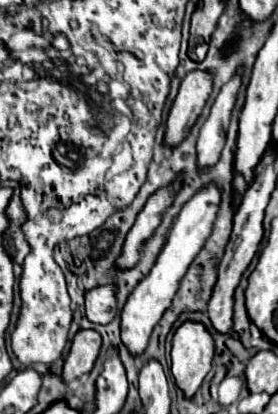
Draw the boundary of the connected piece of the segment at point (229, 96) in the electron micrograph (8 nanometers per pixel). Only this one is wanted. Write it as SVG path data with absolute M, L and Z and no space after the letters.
M240 76L232 78L220 90L216 102L212 104L212 112L210 112L208 120L200 128L200 136L198 136L198 144L196 144L196 150L198 150L196 160L198 160L200 170L212 168L220 160L220 152L224 148L230 112L232 112L234 102L236 102L238 86L240 86Z

